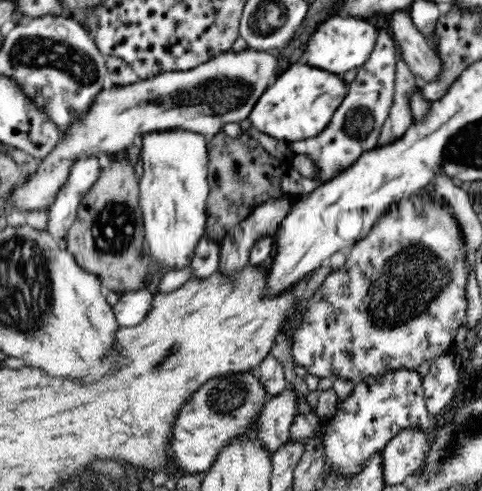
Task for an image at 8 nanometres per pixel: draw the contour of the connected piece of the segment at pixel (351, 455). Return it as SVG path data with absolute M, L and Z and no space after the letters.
M394 369L384 375L370 377L363 382L354 385L351 393L341 399L336 414L329 420L324 421L322 432L324 432L324 451L326 451L325 466L332 465L334 471L340 471L344 475L357 473L363 467L364 461L375 452L382 451L391 438L394 438L400 430L412 427L423 429L424 433L430 435L434 432L437 422L436 418L428 416L423 398L423 377L417 369Z

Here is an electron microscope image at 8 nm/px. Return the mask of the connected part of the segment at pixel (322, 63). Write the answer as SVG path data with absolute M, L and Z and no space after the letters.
M342 12L325 17L306 43L306 49L303 51L305 64L342 76L348 70L358 69L366 62L373 51L376 35L376 26L362 18L352 17Z

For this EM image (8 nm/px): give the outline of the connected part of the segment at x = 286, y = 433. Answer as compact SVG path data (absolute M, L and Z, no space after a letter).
M284 387L280 393L270 396L263 404L256 425L270 453L290 439L290 428L298 413L298 402L303 399L305 400L305 396L296 388Z

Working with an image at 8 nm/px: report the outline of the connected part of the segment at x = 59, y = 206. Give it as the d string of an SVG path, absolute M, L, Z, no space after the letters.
M99 158L81 159L71 169L69 178L57 194L48 215L48 233L56 240L62 240L70 230L77 216L84 194L96 184L103 169Z

